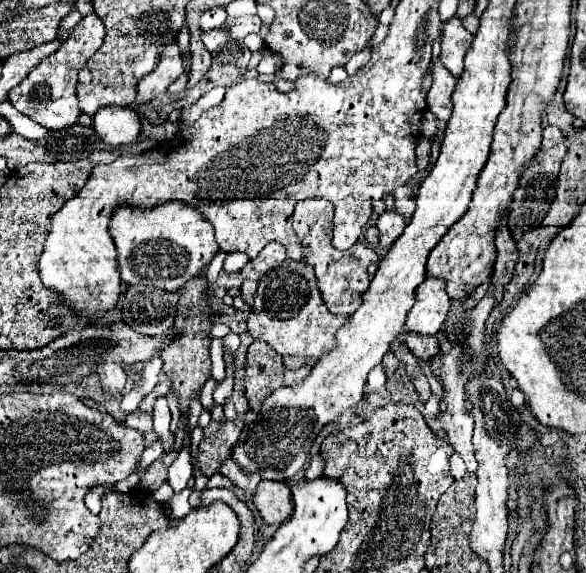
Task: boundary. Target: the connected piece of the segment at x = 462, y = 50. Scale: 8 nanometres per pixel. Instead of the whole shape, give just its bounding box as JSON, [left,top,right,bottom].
[440,17,474,79]

